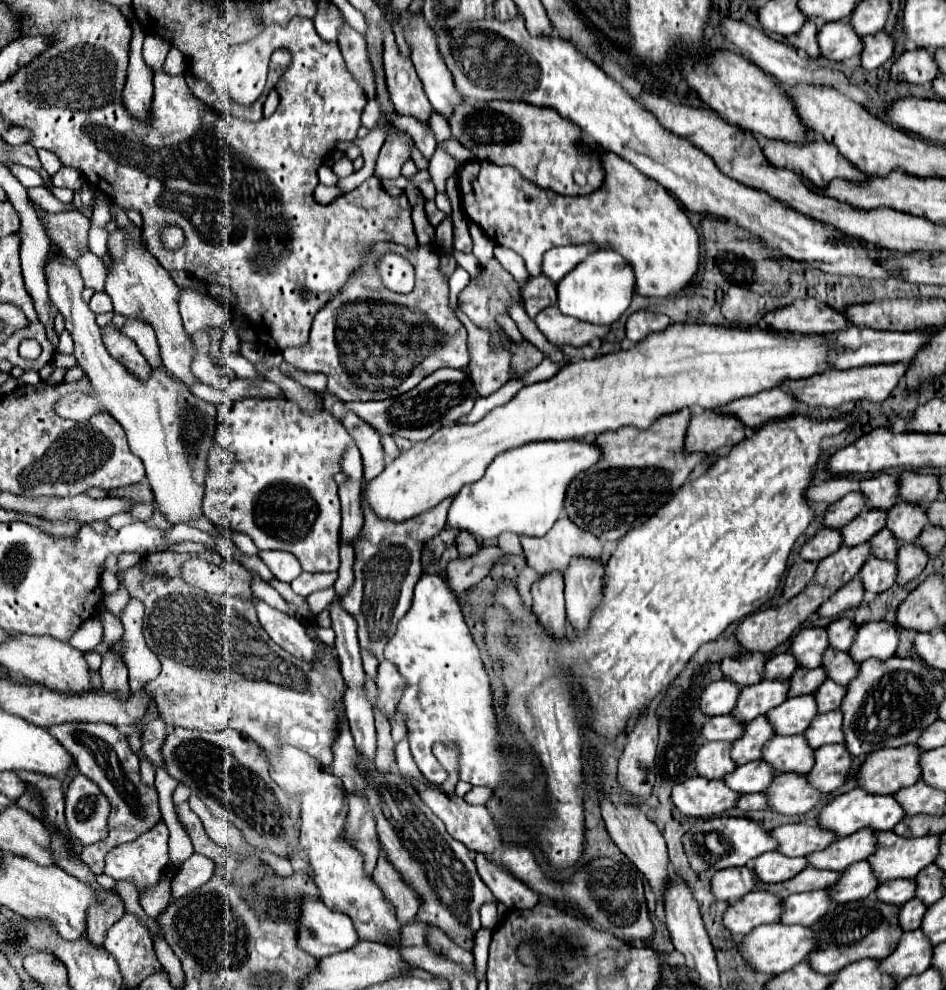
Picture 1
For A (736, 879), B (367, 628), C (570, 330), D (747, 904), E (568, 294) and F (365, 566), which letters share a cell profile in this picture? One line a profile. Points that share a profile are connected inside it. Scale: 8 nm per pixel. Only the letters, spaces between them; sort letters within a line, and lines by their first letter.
A
B F
C
D
E

